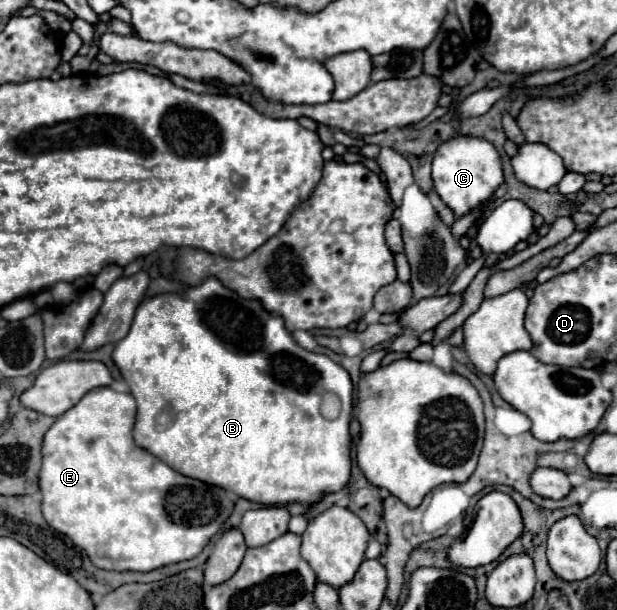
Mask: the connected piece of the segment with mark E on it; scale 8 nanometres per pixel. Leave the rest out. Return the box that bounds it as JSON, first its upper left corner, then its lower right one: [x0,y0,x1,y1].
[39,387,233,571]

